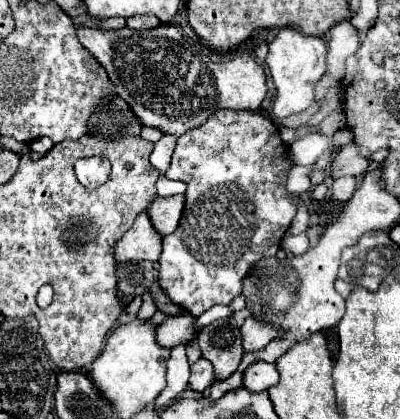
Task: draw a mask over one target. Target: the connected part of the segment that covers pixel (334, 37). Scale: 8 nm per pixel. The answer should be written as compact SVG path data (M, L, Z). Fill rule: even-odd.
M349 19L341 21L337 27L333 27L327 37L329 37L329 41L327 41L327 49L329 49L329 53L327 53L327 75L323 75L323 79L315 87L315 99L319 103L323 101L327 87L333 87L343 79L345 59L347 59L347 55L355 53L359 47L357 29L351 25ZM337 33L341 34L341 37Z

